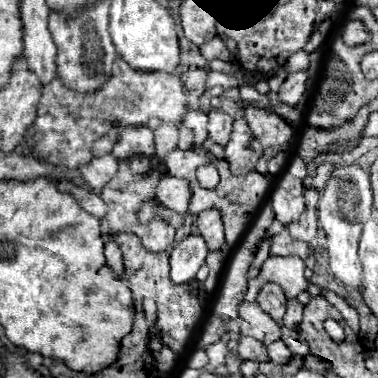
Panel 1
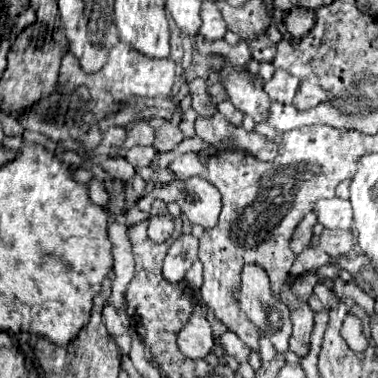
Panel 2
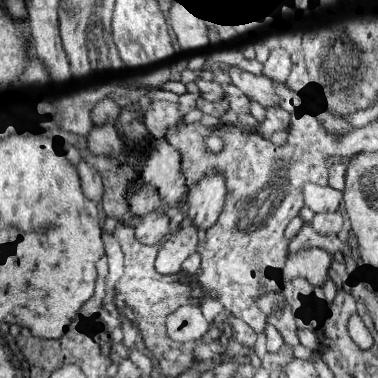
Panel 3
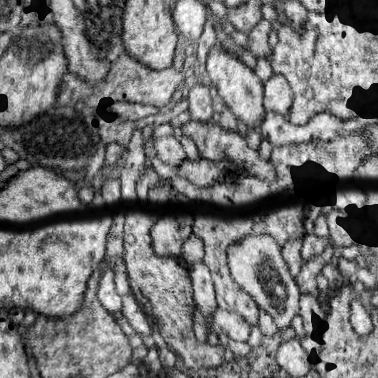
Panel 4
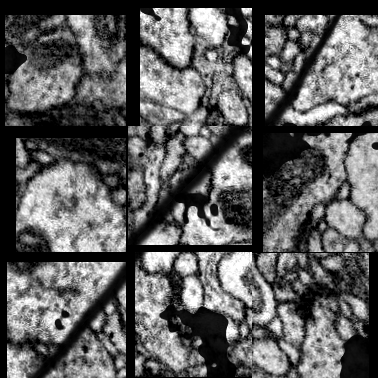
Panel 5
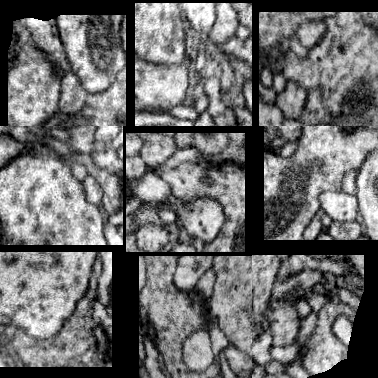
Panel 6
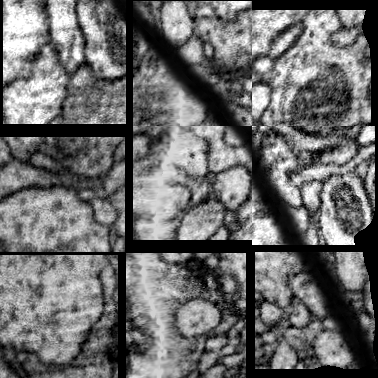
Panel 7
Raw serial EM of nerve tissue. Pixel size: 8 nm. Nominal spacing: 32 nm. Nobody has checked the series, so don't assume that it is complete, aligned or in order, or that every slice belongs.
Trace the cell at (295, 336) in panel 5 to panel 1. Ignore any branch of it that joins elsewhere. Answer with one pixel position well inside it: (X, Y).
(272, 298)

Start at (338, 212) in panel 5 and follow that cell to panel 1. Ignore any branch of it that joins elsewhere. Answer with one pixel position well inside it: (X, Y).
(288, 208)

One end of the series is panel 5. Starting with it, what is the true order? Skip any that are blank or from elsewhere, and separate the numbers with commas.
5, 4, 2, 6, 3, 7, 1

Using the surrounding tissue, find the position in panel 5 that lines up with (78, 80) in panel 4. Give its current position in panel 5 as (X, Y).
(92, 83)

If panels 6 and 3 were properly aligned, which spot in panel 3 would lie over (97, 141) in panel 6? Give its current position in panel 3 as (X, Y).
(96, 120)

